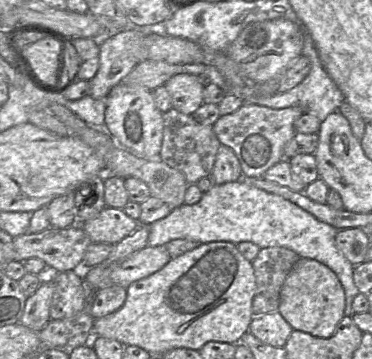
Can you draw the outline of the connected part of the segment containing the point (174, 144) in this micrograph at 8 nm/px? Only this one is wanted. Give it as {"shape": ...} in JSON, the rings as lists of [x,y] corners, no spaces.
{"shape":[[[174,108],[163,113],[163,139],[159,159],[183,173],[189,184],[195,184],[211,175],[220,146],[213,126],[199,124],[191,115]]]}

